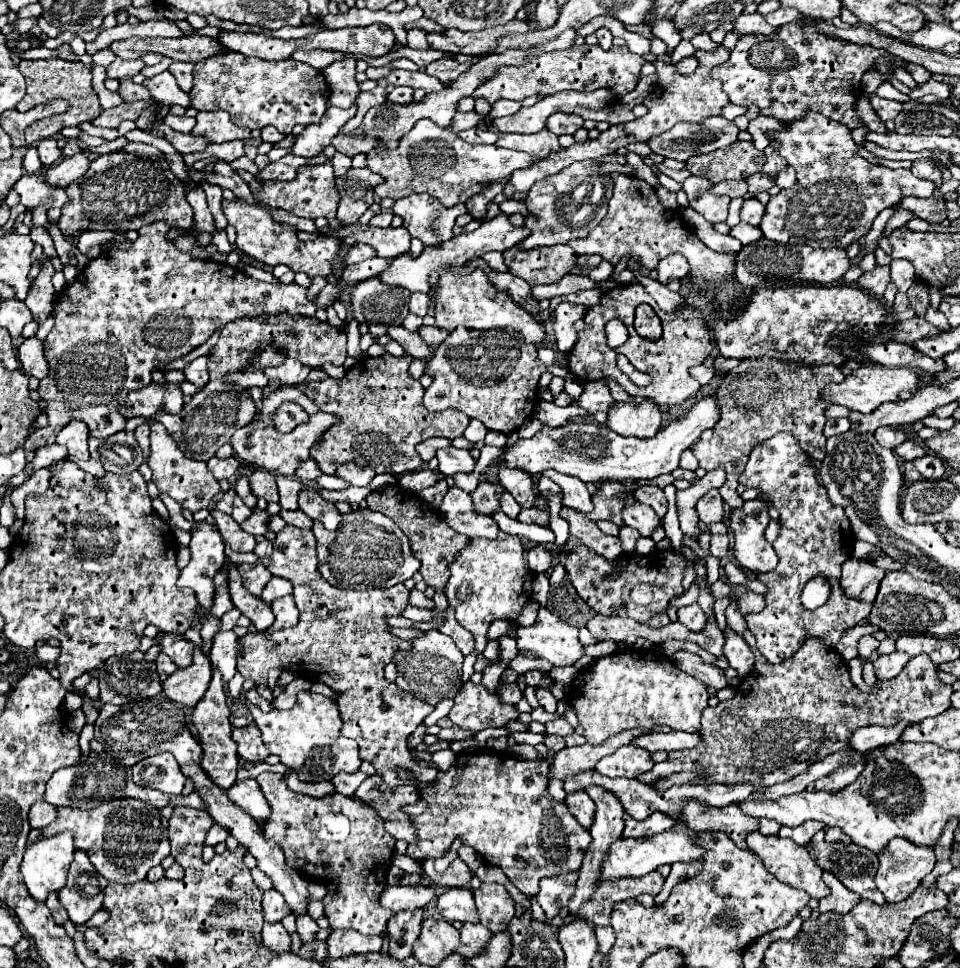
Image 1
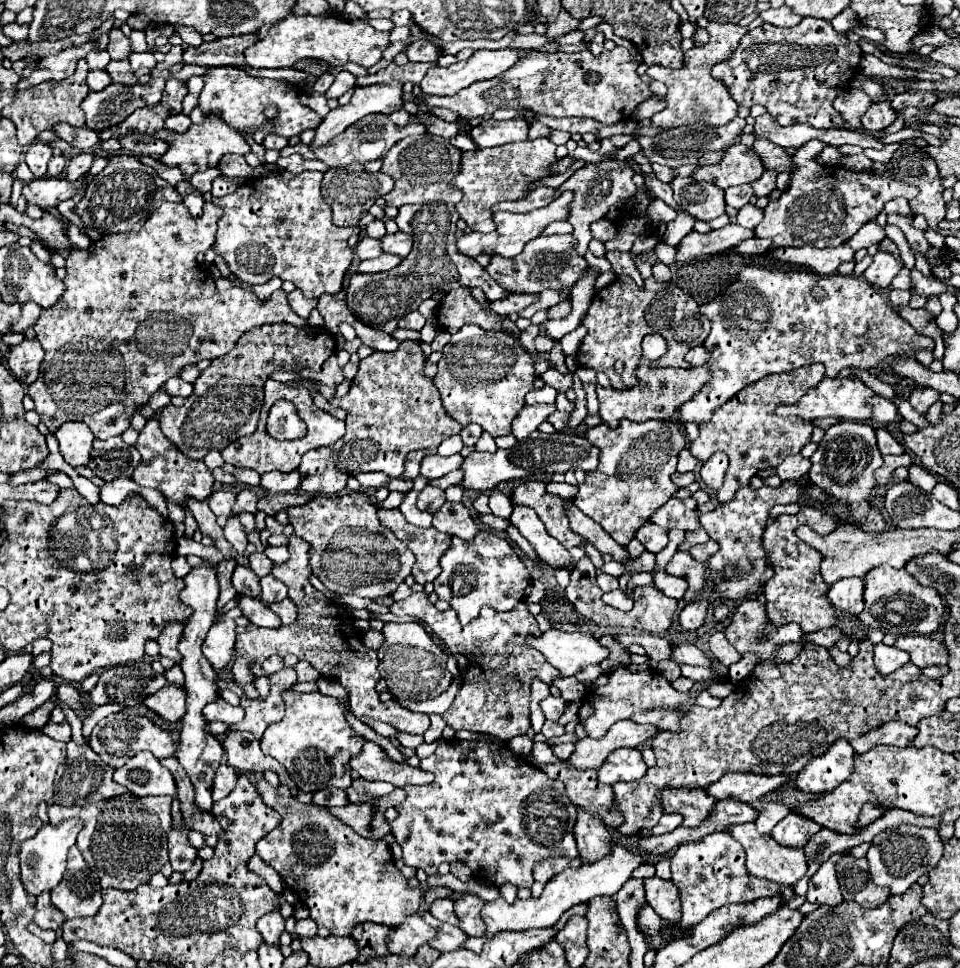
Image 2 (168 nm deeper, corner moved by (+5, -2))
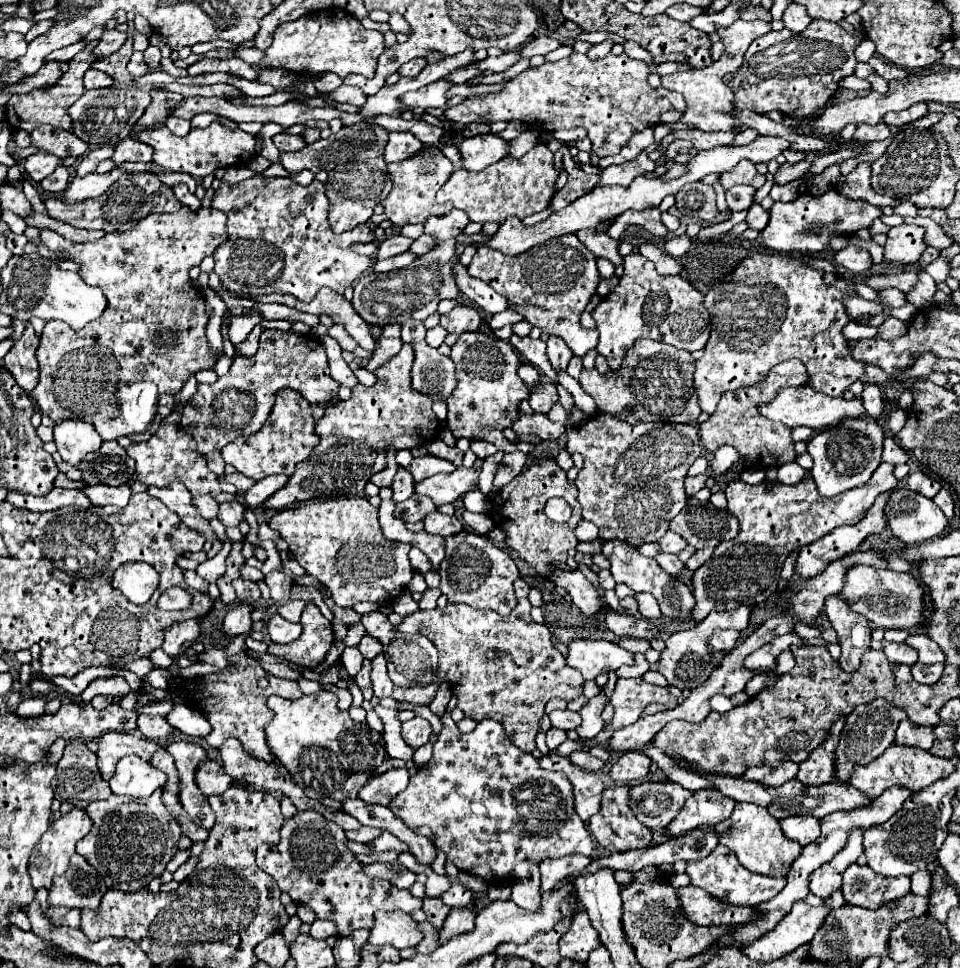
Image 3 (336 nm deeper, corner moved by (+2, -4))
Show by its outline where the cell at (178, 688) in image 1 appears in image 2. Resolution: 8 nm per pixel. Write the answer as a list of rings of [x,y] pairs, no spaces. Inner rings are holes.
[[[165,684],[155,694],[147,696],[143,704],[161,714],[167,722],[177,722],[185,716],[185,700],[187,700],[185,686],[179,688],[177,684]]]

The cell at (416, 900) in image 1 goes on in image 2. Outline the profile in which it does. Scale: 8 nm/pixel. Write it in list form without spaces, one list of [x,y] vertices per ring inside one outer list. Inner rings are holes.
[[[427,888],[427,890],[423,892],[423,902],[429,906],[429,904],[433,904],[435,900],[447,898],[447,896],[453,896],[453,892],[451,892],[449,888]]]

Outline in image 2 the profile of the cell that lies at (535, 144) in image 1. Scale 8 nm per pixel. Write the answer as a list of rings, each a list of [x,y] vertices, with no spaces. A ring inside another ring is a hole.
[[[549,138],[525,140],[515,144],[503,144],[499,148],[483,148],[483,150],[469,150],[463,154],[461,170],[453,178],[453,186],[463,190],[463,200],[457,204],[459,216],[467,222],[467,226],[475,232],[491,232],[495,228],[491,206],[503,200],[519,200],[525,198],[525,188],[529,182],[549,176],[549,164],[555,158],[555,144]]]

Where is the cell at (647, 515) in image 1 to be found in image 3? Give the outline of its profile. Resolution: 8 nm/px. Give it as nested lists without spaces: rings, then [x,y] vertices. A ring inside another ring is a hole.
[[[666,532],[666,536],[660,540],[660,552],[672,552],[672,554],[678,554],[686,548],[686,542],[682,536],[674,534],[674,532]]]

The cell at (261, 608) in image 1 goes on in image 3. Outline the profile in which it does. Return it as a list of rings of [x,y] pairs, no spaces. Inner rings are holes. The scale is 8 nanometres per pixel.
[[[274,614],[274,616],[268,620],[268,636],[270,636],[272,642],[276,642],[276,644],[290,644],[290,642],[294,642],[300,634],[302,634],[302,626],[300,626],[300,624],[286,622],[280,614]]]

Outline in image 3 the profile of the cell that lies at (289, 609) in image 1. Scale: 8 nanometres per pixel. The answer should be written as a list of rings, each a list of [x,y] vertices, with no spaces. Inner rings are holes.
[[[292,600],[292,602],[288,602],[288,604],[282,604],[282,606],[278,608],[278,614],[280,614],[282,618],[290,620],[290,622],[300,622],[300,616],[302,616],[304,608],[306,608],[306,602],[304,602],[304,600]]]

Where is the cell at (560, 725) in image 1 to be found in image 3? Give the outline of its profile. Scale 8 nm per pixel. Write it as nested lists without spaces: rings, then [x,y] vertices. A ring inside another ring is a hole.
[[[550,728],[550,730],[546,732],[546,746],[550,748],[550,752],[554,752],[564,740],[566,740],[566,732],[562,732],[562,730]]]

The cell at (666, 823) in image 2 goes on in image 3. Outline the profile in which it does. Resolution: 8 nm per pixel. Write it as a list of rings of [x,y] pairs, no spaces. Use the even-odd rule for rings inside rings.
[[[714,788],[696,790],[668,828],[672,834],[682,834],[698,826],[716,826],[718,822],[730,818],[734,806],[736,802],[732,798],[718,794]]]

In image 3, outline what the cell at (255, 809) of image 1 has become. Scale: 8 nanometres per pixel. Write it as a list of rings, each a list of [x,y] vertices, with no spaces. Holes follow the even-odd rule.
[[[206,760],[196,770],[196,784],[204,796],[212,796],[228,790],[232,784],[232,778],[224,774],[222,766],[216,760]]]

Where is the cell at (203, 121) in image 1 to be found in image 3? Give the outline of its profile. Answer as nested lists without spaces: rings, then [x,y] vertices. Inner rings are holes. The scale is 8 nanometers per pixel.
[[[212,122],[208,128],[192,128],[190,134],[184,136],[184,138],[178,138],[172,132],[166,132],[166,126],[156,126],[156,128],[134,126],[130,136],[138,142],[144,142],[144,144],[152,146],[152,150],[154,150],[152,160],[158,166],[162,166],[164,170],[192,174],[198,180],[195,195],[199,200],[204,200],[204,196],[206,196],[206,190],[202,187],[204,176],[208,176],[216,168],[244,166],[256,156],[256,138],[252,134],[246,134],[240,128],[232,130],[232,128],[228,128],[220,122]]]

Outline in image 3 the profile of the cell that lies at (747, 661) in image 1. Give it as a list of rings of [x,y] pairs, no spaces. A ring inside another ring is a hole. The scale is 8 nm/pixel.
[[[714,630],[714,634],[710,636],[708,644],[714,648],[714,650],[720,650],[720,652],[730,652],[736,642],[740,638],[740,632],[738,630]]]

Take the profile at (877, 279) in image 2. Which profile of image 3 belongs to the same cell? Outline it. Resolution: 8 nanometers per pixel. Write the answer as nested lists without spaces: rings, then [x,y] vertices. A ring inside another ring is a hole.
[[[900,224],[890,228],[886,248],[886,262],[888,264],[912,264],[916,262],[922,252],[926,250],[924,244],[924,228],[922,226],[908,226]]]

